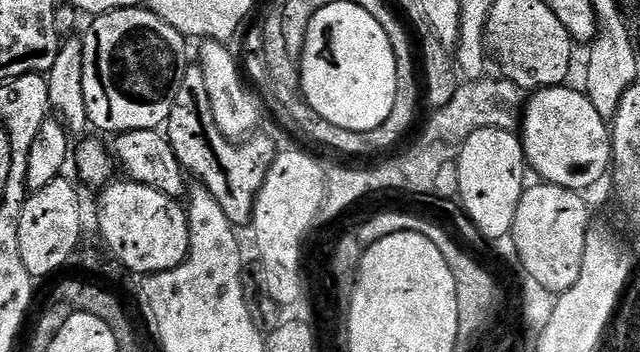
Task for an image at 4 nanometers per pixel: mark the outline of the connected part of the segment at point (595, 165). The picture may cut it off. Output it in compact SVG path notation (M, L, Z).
M569 85L553 86L547 90L535 90L529 95L524 109L520 114L520 137L526 153L529 169L539 174L543 183L551 186L563 186L569 190L586 192L589 186L594 186L602 177L607 177L612 166L614 147L612 145L612 130L607 119L596 112L592 100L581 89L569 90Z

